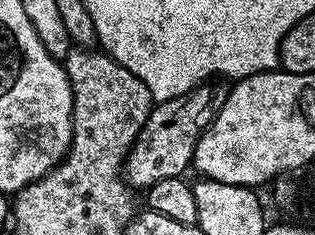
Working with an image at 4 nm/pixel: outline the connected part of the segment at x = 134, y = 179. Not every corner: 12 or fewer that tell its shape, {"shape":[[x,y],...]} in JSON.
{"shape":[[210,83],[152,107],[123,175],[136,190],[192,167]]}

